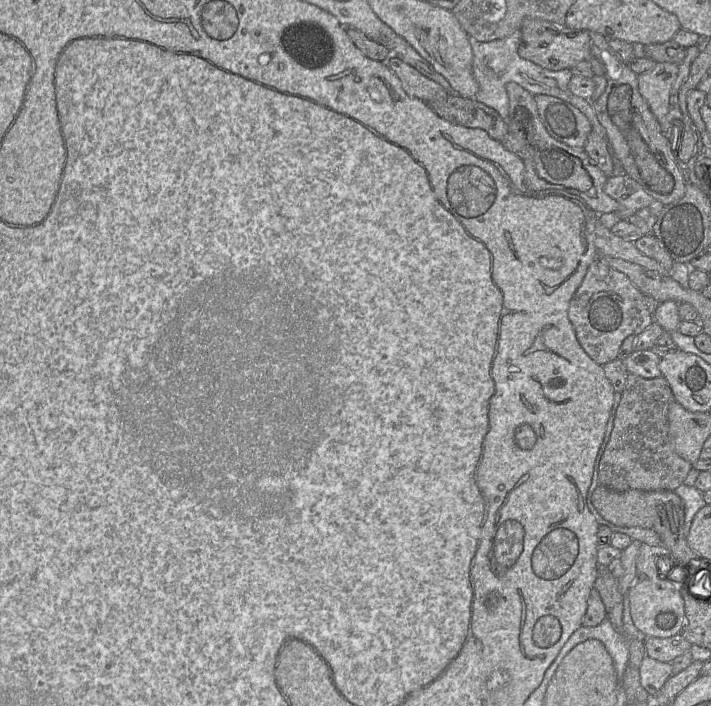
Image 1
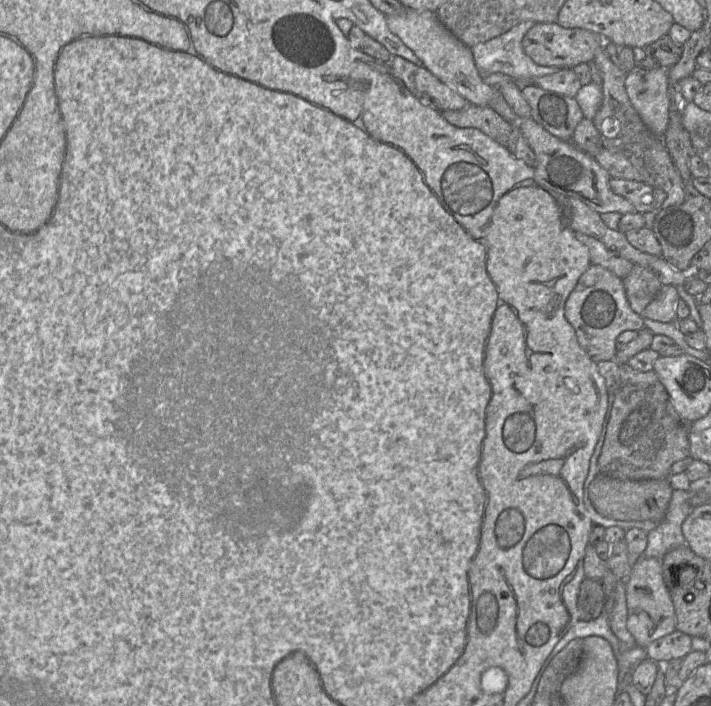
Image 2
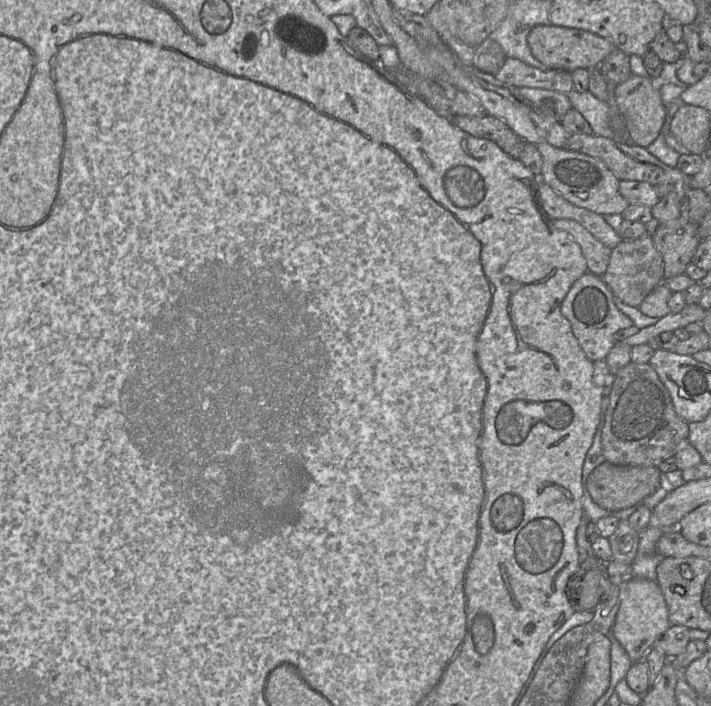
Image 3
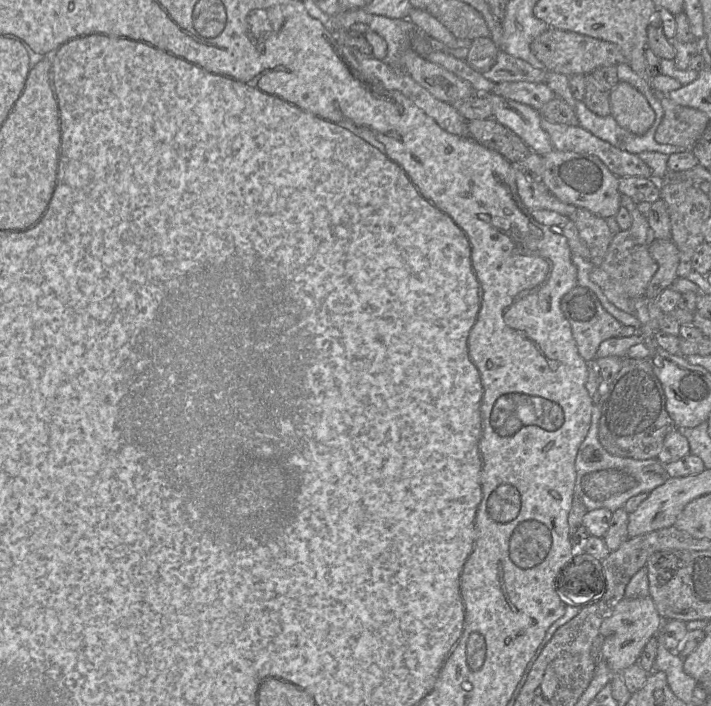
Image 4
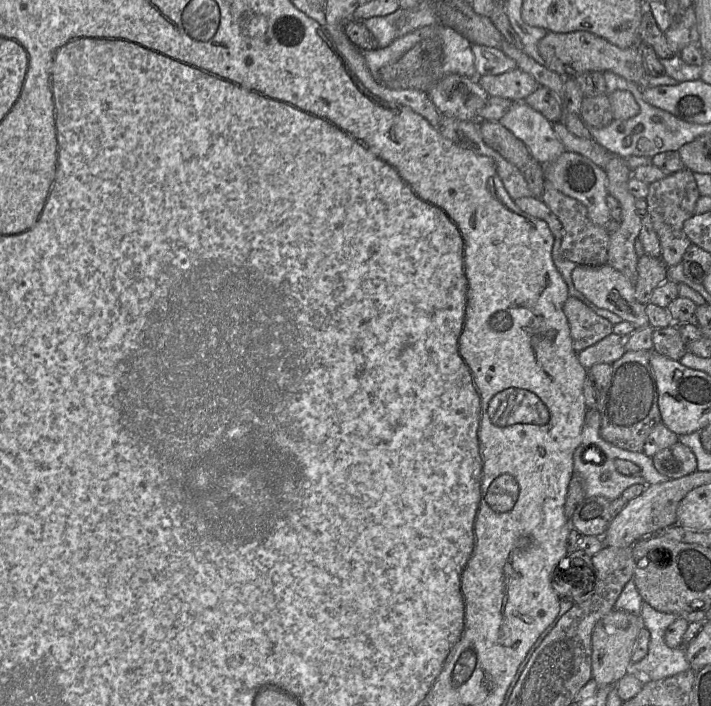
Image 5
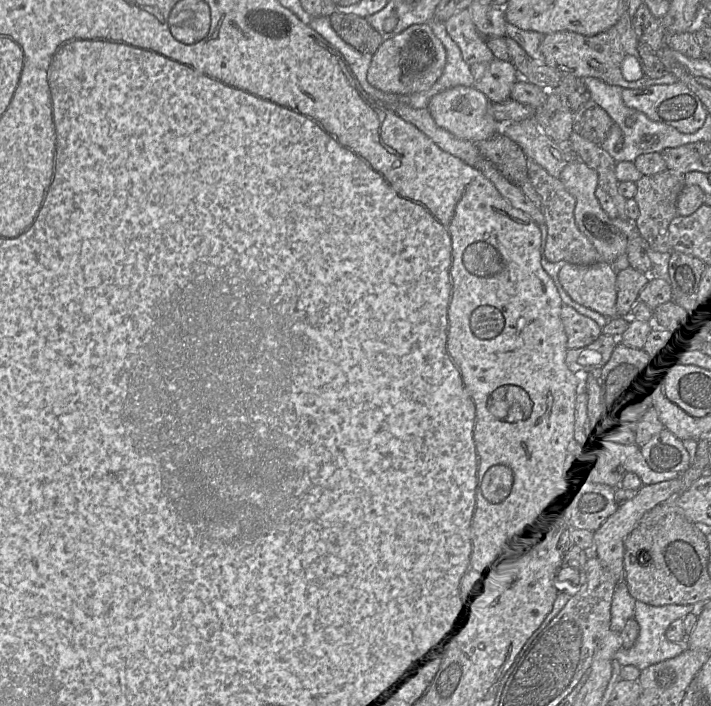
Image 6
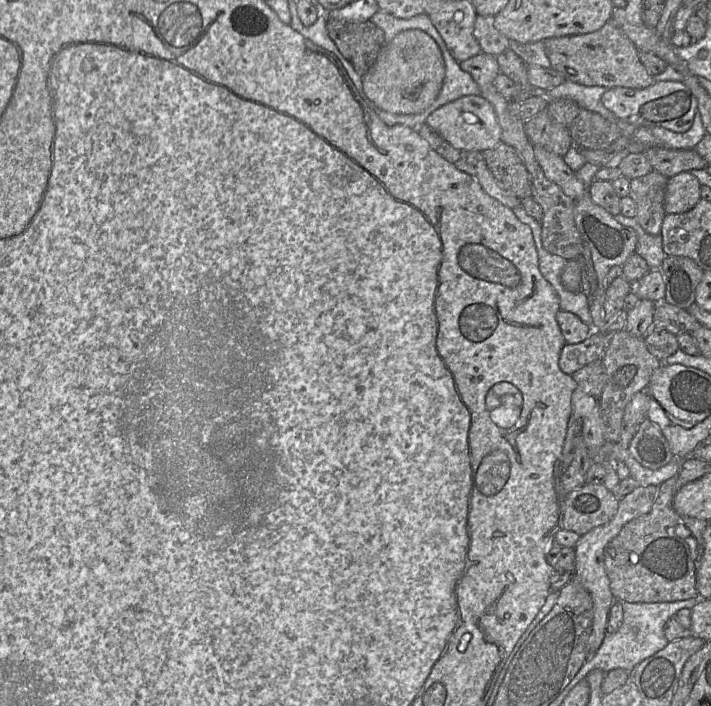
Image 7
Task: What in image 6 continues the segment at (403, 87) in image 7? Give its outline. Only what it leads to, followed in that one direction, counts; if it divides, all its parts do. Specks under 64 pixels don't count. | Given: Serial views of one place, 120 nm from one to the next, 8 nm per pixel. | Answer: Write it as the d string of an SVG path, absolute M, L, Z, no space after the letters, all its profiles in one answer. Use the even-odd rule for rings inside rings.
M431 23L411 25L398 35L385 40L374 53L367 81L373 87L400 95L419 93L431 88L446 65L446 50L435 36Z

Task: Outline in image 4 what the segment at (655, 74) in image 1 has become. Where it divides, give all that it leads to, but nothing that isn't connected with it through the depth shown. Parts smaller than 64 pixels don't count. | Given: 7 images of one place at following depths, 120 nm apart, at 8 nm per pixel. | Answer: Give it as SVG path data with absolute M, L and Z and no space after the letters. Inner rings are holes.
M627 82L609 91L611 115L617 123L636 135L645 134L655 121L655 112L645 96Z

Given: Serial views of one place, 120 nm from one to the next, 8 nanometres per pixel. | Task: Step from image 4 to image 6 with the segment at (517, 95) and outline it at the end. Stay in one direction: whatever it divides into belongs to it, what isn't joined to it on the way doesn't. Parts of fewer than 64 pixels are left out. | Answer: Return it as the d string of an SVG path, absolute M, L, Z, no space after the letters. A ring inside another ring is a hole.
M493 59L470 65L473 87L482 92L491 103L501 103L511 96L513 85L521 78L511 61Z

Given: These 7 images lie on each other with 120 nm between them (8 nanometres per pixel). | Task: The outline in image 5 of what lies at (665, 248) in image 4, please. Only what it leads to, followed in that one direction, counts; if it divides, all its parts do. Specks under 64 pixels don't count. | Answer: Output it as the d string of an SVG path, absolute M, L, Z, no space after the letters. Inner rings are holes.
M644 254L638 260L638 277L634 284L635 298L646 305L650 303L654 289L668 280L668 267L661 258Z

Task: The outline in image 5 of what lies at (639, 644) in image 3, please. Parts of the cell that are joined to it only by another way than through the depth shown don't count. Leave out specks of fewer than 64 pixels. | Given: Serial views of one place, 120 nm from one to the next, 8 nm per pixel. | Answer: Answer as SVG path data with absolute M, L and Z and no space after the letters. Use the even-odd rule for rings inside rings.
M615 609L595 624L592 632L592 679L598 686L615 684L629 673L636 639L643 628L645 625L640 614Z

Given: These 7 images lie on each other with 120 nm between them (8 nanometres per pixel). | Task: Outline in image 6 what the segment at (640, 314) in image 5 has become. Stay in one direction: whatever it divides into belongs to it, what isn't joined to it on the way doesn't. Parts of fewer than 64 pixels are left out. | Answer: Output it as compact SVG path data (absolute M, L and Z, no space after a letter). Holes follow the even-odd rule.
M602 261L591 265L567 264L559 272L559 280L577 303L604 316L618 317L617 273L612 264Z

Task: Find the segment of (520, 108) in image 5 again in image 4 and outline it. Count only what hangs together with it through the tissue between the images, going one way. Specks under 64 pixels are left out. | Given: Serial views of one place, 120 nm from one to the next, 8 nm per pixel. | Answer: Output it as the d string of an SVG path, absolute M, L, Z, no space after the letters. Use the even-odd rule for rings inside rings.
M477 93L477 94L484 94L486 98L489 100L493 110L492 118L494 118L500 124L512 130L517 136L519 136L525 142L525 144L531 149L531 151L534 151L539 155L543 156L554 150L549 135L544 131L544 129L541 126L542 115L539 111L535 110L534 108L526 104L514 100L509 100L507 98L495 95L493 93Z

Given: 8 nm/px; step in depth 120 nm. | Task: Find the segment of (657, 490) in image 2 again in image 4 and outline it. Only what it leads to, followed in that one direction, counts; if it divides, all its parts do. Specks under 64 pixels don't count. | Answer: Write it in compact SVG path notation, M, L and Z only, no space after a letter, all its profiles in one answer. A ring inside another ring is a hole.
M610 468L587 473L582 477L581 484L589 498L604 501L629 490L636 480L622 470Z

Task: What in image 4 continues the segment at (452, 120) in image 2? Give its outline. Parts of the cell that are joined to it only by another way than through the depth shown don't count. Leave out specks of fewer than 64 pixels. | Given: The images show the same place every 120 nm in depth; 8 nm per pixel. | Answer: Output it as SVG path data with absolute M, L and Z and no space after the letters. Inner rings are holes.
M494 118L468 121L469 137L500 153L510 163L520 163L531 152L525 142Z

